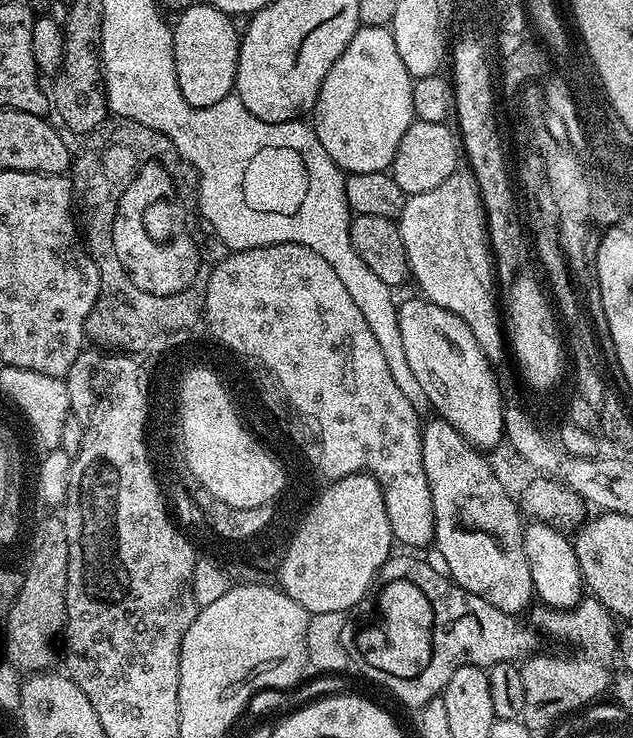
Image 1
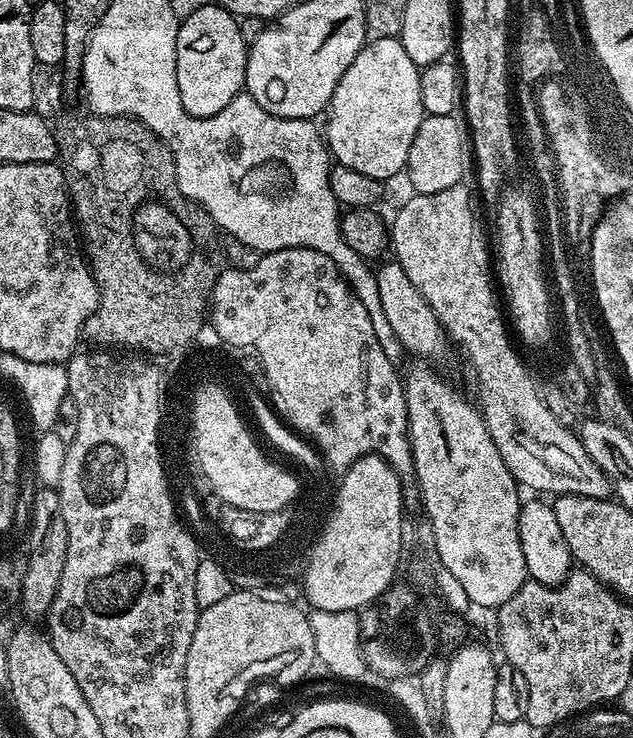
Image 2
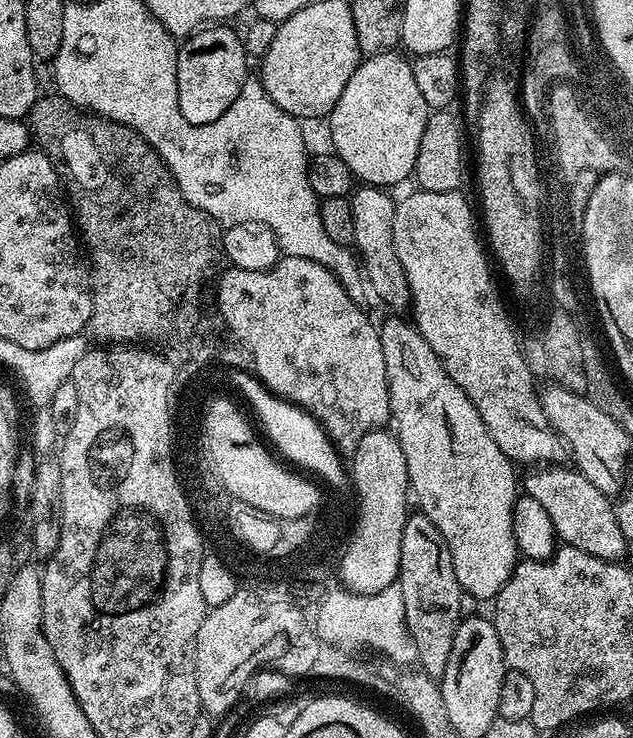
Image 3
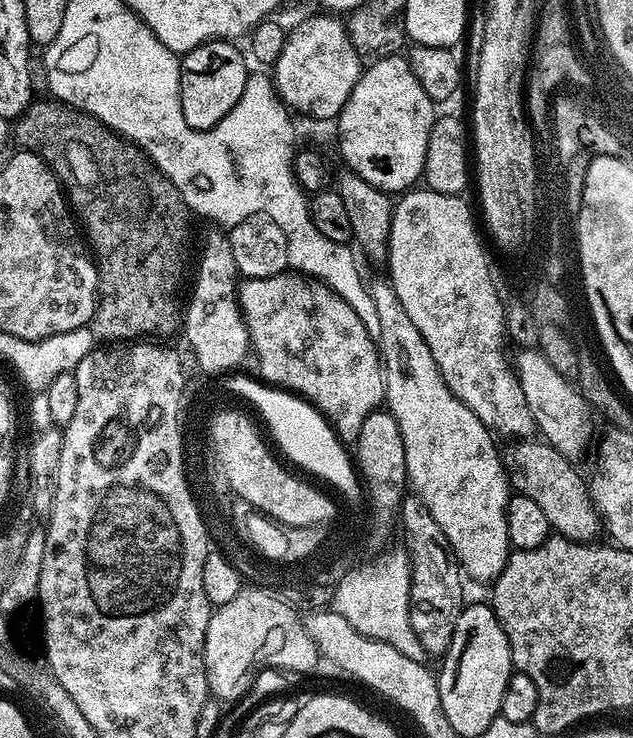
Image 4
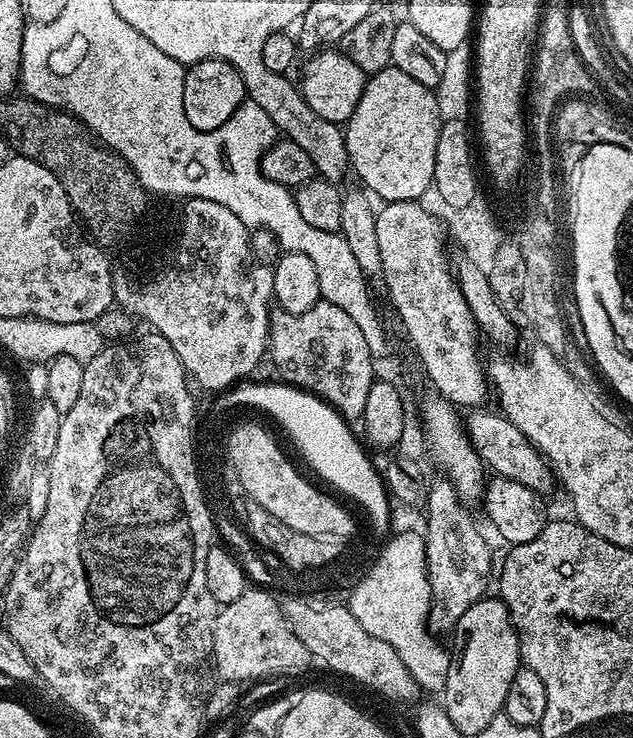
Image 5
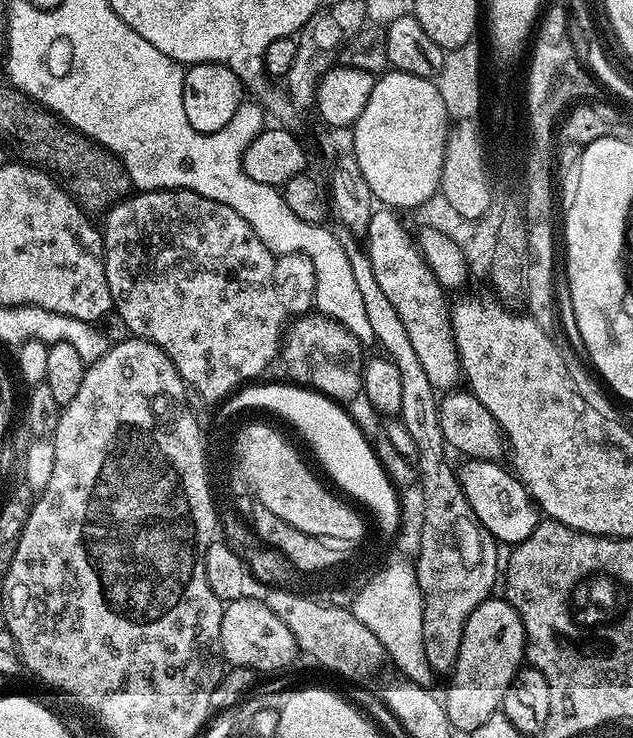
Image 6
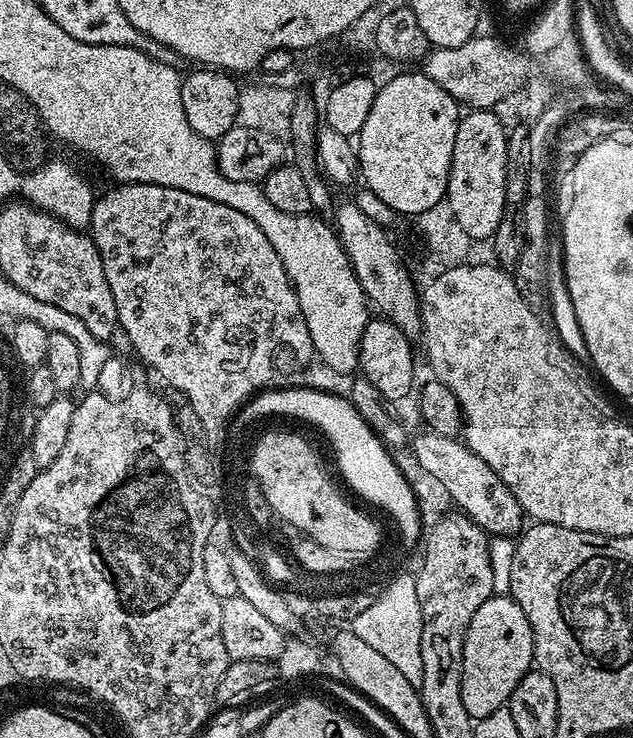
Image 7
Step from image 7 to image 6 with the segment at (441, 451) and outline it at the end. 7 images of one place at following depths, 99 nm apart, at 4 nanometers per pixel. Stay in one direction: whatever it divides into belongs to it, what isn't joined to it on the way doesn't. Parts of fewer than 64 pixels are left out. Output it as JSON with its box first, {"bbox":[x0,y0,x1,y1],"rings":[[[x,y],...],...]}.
{"bbox":[458,459,542,546],"rings":[[[465,459],[463,463],[458,468],[460,485],[480,525],[501,545],[515,546],[530,538],[530,534],[534,534],[540,525],[542,513],[515,472],[505,465],[504,469],[503,463],[494,460]]]}

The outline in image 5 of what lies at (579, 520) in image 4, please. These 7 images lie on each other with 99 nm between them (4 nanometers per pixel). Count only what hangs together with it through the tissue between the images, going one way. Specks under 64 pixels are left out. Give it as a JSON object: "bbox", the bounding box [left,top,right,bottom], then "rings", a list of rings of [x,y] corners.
{"bbox":[464,408,554,494],"rings":[[[487,408],[473,409],[464,420],[465,432],[474,450],[480,455],[480,461],[485,469],[491,470],[502,478],[510,478],[514,482],[522,482],[530,490],[541,494],[547,493],[547,488],[554,484],[552,469],[547,460],[541,456],[538,449],[526,439],[525,435],[505,418],[503,413],[490,412]]]}

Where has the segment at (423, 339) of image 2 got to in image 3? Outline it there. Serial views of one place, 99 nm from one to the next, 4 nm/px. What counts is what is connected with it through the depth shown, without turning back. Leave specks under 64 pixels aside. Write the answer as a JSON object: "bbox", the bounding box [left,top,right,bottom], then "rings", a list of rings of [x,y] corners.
{"bbox":[350,186,412,314],"rings":[[[360,186],[351,193],[350,203],[356,239],[354,248],[362,265],[363,279],[370,292],[372,288],[373,294],[388,307],[388,310],[400,314],[411,305],[412,294],[408,290],[402,262],[398,262],[398,254],[394,250],[394,214],[397,201],[391,200],[384,192],[387,191],[380,186]]]}

